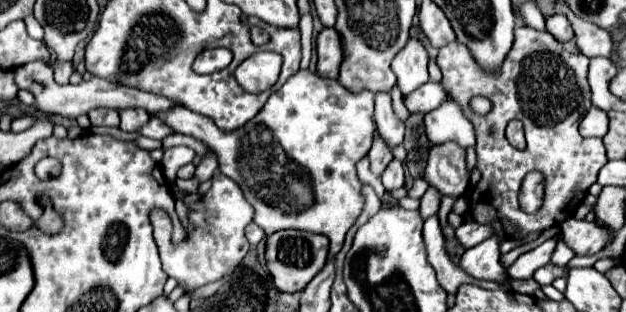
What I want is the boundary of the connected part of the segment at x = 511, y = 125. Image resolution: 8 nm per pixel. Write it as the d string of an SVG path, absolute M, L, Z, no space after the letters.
M516 119L510 121L505 129L505 135L513 147L519 150L524 150L526 148L524 129L521 121Z

